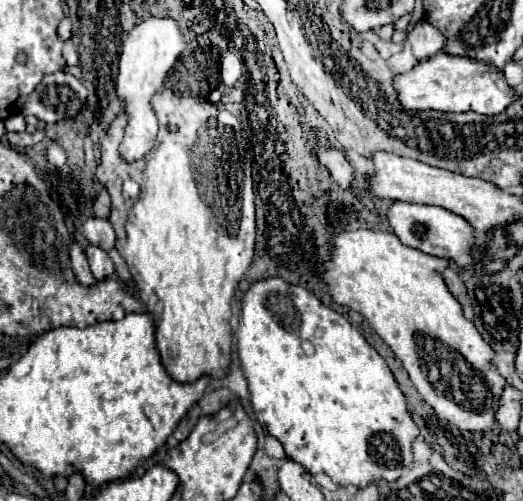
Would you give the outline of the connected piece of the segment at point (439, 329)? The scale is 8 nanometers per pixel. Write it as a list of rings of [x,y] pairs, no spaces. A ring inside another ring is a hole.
[[[369,228],[333,234],[331,244],[331,258],[323,264],[317,264],[317,268],[321,270],[321,280],[327,286],[331,298],[341,306],[353,308],[371,324],[371,328],[403,362],[403,368],[409,372],[411,382],[425,398],[425,402],[433,406],[439,418],[447,420],[449,424],[455,424],[459,430],[493,430],[495,398],[499,398],[501,390],[505,388],[505,378],[493,366],[495,352],[483,342],[473,322],[465,320],[461,304],[451,296],[443,282],[441,270],[445,270],[449,262],[445,258],[429,256],[421,250],[401,244],[393,232]]]

